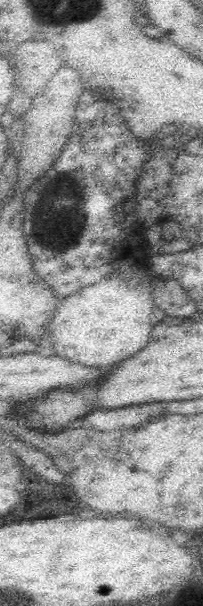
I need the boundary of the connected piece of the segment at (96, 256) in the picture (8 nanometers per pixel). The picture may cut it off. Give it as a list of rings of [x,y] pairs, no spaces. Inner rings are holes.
[[[91,89],[86,90],[87,92],[81,95],[76,106],[77,118],[75,118],[75,124],[73,124],[73,134],[85,136],[87,142],[85,142],[85,144],[73,144],[73,142],[71,142],[71,146],[69,146],[69,142],[67,142],[67,146],[63,148],[59,158],[57,158],[55,164],[53,164],[51,168],[53,172],[47,172],[45,178],[37,180],[37,182],[27,190],[25,202],[23,202],[23,230],[25,230],[25,240],[27,240],[27,244],[29,244],[28,251],[34,266],[35,274],[45,281],[57,296],[63,298],[73,294],[73,292],[77,292],[77,290],[83,288],[83,286],[89,286],[89,284],[99,282],[99,280],[103,277],[107,277],[115,270],[129,269],[131,271],[137,271],[137,268],[141,268],[141,266],[147,267],[146,264],[150,251],[162,241],[161,237],[152,235],[149,228],[145,228],[139,221],[135,220],[133,212],[135,212],[135,204],[137,204],[137,193],[135,192],[137,192],[138,178],[142,173],[142,167],[147,159],[153,155],[155,149],[164,146],[168,140],[161,135],[156,134],[155,138],[151,138],[146,145],[141,145],[137,139],[133,138],[133,134],[131,134],[131,130],[129,130],[129,127],[126,125],[126,121],[123,120],[123,117],[120,115],[120,109],[115,105],[112,105],[111,101],[105,97],[101,97],[100,94],[95,91],[92,91]],[[79,170],[85,174],[85,180],[87,180],[87,182],[95,182],[95,184],[77,184],[77,180],[73,180],[73,178],[75,178],[75,174],[77,174]],[[39,192],[45,192],[45,198],[39,198]]]

